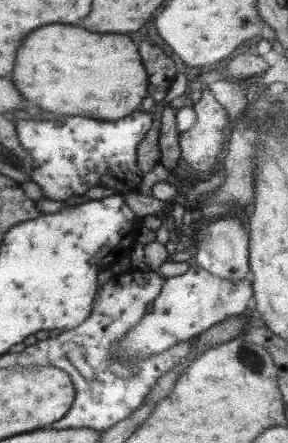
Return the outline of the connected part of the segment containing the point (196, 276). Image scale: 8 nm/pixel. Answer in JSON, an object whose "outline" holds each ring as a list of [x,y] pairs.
{"outline":[[[196,265],[182,275],[165,278],[160,295],[152,302],[142,320],[121,338],[119,344],[109,350],[109,369],[123,379],[135,375],[138,362],[162,354],[162,351],[171,349],[175,344],[192,342],[199,334],[224,319],[248,314],[246,304],[252,296],[249,278],[238,279],[237,283],[233,283],[230,279],[214,276]]]}

